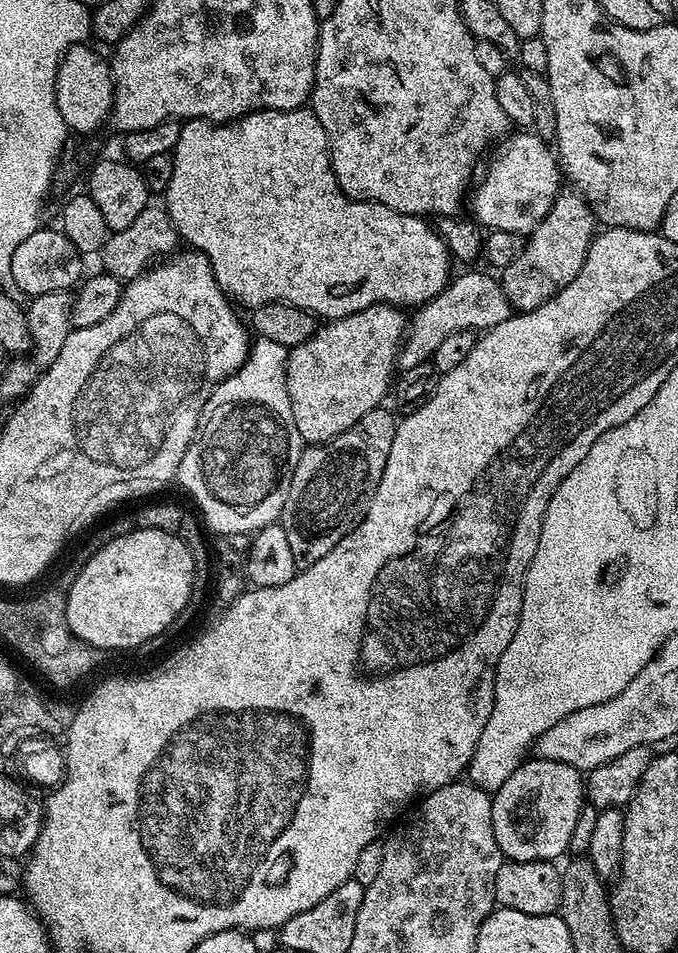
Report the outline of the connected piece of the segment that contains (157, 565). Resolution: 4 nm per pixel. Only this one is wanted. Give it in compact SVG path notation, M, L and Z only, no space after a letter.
M138 529L134 532L125 534L122 537L114 538L109 544L103 544L100 549L93 551L89 560L83 561L79 565L80 573L72 580L72 585L66 593L66 618L72 633L80 640L85 640L90 646L101 650L107 648L136 648L139 644L144 644L147 640L152 640L155 636L160 636L176 619L180 616L180 611L184 607L189 607L192 588L192 576L194 572L194 561L192 560L191 550L188 549L184 541L178 535L164 533L161 529Z

